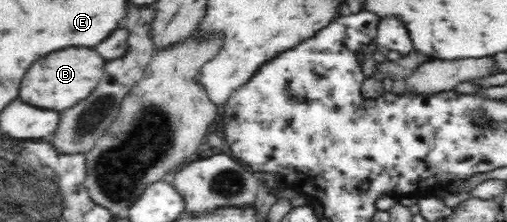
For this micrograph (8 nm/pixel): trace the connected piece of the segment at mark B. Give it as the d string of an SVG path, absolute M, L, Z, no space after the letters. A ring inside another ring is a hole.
M73 46L47 54L45 58L39 58L25 74L25 80L21 82L21 100L47 110L67 110L93 92L97 82L103 78L103 68L105 58L95 48Z

